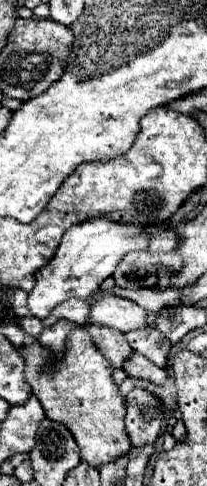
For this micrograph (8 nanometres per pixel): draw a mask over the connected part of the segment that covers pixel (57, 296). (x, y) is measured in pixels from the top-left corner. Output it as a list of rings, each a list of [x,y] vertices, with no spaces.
[[[93,217],[79,225],[73,225],[63,235],[55,257],[43,269],[37,271],[37,283],[29,291],[29,311],[37,319],[45,319],[55,305],[65,299],[79,297],[87,299],[93,295],[99,285],[113,275],[117,263],[129,251],[145,251],[149,247],[149,229],[139,227],[135,223],[119,223],[107,217]]]

